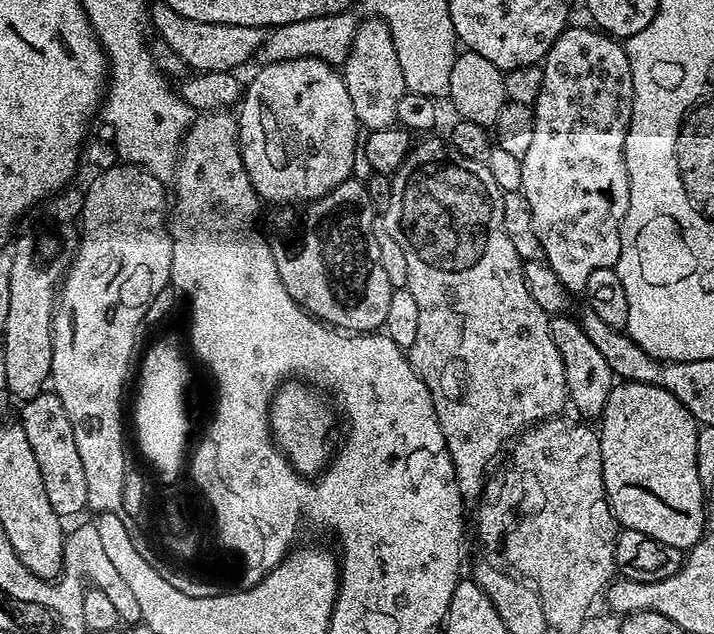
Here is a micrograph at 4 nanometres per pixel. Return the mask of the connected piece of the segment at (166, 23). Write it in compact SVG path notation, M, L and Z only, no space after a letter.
M167 2L153 3L150 8L150 24L155 35L174 50L193 73L236 72L251 56L255 57L264 45L265 29L258 26L230 26L218 22L194 22L178 14Z

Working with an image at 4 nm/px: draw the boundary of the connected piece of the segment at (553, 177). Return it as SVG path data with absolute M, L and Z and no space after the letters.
M569 26L564 33L552 43L552 48L546 53L542 61L544 73L542 74L542 90L538 94L535 105L532 108L534 114L534 135L527 148L526 154L521 158L522 162L522 186L526 202L530 206L530 214L534 222L534 234L538 234L540 251L548 267L552 268L554 274L560 280L562 286L571 294L583 293L586 282L594 270L603 268L615 268L620 251L622 250L622 238L620 237L620 227L624 221L626 210L630 206L630 178L626 170L624 161L624 143L626 134L630 126L632 117L632 99L634 98L634 82L632 81L632 71L630 70L630 58L626 54L624 44L619 39L605 34L595 27L575 28Z

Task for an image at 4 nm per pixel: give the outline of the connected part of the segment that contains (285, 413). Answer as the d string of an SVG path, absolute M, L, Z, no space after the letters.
M292 378L276 389L270 405L270 427L272 438L284 457L301 476L312 478L323 472L330 460L332 412L324 405L323 398L315 396L304 384L307 383Z

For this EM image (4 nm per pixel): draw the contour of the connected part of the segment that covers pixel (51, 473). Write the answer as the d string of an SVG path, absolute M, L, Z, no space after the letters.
M46 390L34 398L23 401L19 419L26 430L26 438L30 441L30 448L34 450L34 458L38 461L38 470L42 470L42 484L46 486L46 498L50 498L50 506L62 518L76 516L80 511L88 508L88 494L86 490L86 469L82 466L82 457L78 454L78 445L74 442L74 426L70 426L70 418L66 414L66 406L62 406L62 398L55 392Z

